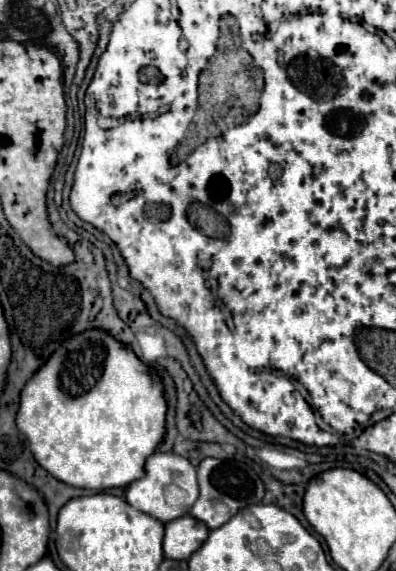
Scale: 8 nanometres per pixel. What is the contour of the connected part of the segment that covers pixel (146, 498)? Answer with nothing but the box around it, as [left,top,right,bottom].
[126,452,198,522]

